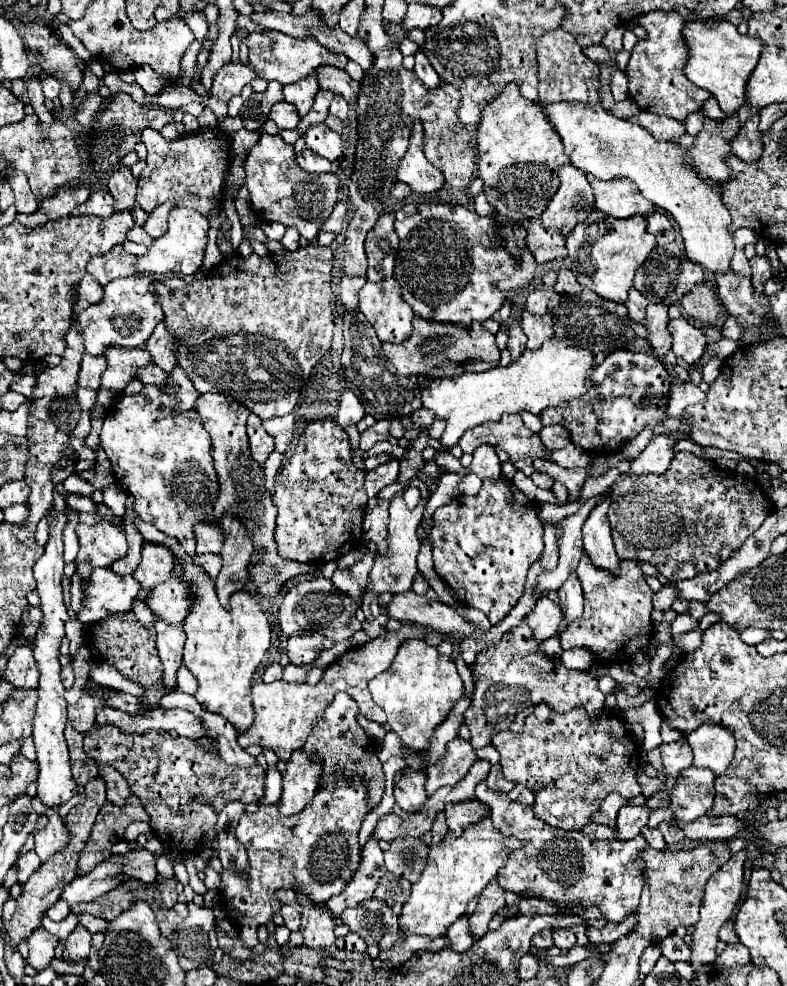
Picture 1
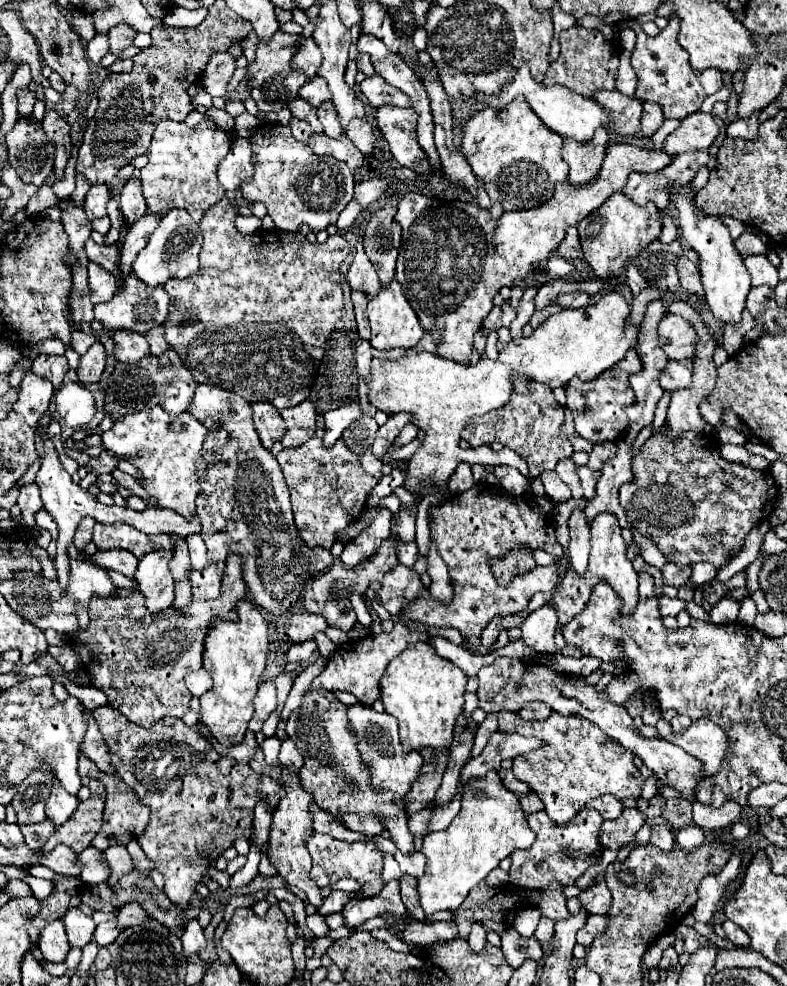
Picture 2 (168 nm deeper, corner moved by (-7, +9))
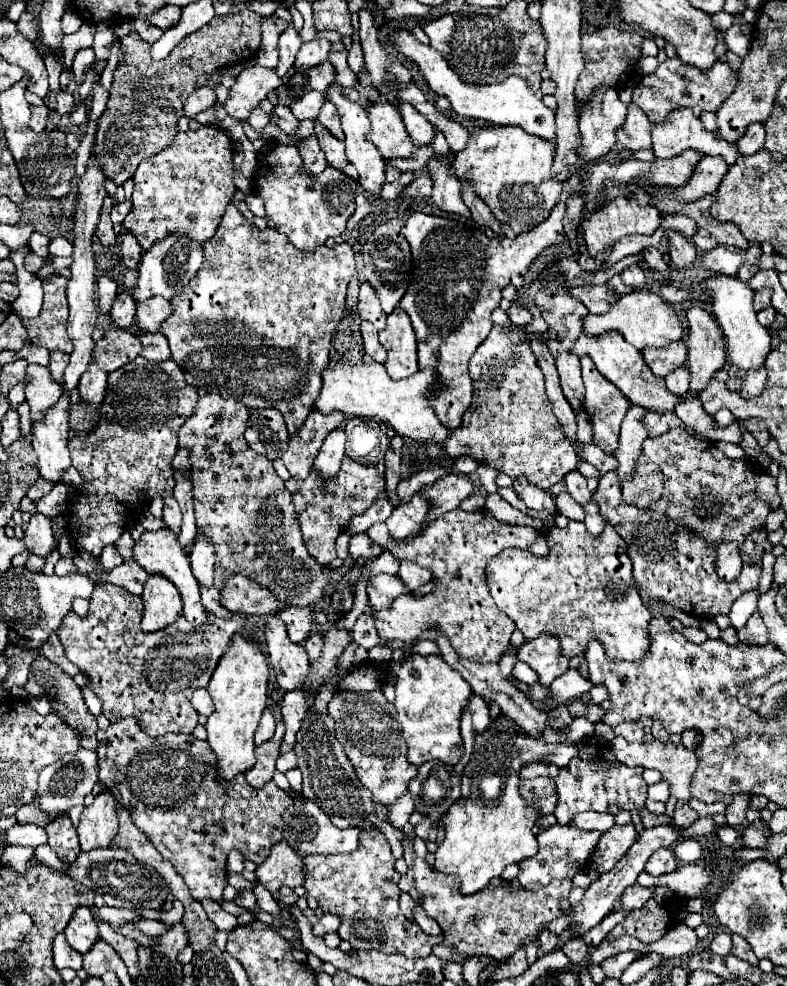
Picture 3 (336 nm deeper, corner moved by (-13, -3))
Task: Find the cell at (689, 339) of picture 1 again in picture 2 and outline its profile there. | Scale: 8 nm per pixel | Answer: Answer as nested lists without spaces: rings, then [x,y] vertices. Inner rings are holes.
[[[671,313],[659,323],[659,345],[669,359],[683,361],[693,357],[693,329],[683,317],[673,317]]]

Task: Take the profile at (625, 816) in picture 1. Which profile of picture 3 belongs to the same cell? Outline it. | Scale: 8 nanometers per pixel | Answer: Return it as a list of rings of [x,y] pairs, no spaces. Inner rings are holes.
[[[633,823],[629,825],[615,825],[611,831],[601,835],[597,851],[591,855],[591,867],[599,873],[607,873],[615,867],[617,861],[627,853],[627,849],[635,843],[637,829]]]

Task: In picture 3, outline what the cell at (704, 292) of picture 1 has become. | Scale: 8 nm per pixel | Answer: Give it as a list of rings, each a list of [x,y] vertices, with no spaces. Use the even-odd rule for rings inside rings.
[[[677,231],[669,233],[669,257],[671,265],[677,267],[677,271],[693,269],[695,259],[697,259],[697,249]]]

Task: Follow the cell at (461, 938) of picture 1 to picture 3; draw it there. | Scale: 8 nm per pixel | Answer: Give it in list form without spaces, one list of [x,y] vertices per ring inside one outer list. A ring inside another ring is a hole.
[[[365,829],[357,851],[347,855],[311,855],[303,859],[305,889],[317,903],[341,915],[339,937],[347,939],[353,949],[379,949],[385,953],[399,951],[407,959],[427,957],[431,949],[443,941],[443,935],[429,937],[415,921],[409,921],[399,911],[399,887],[393,883],[395,857],[385,835],[379,829]]]

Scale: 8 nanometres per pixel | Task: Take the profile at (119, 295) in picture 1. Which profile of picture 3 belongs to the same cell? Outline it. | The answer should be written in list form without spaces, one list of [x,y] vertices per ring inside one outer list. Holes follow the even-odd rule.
[[[151,297],[143,303],[137,303],[135,313],[135,325],[143,333],[157,333],[161,329],[161,323],[171,315],[171,303],[163,297]]]

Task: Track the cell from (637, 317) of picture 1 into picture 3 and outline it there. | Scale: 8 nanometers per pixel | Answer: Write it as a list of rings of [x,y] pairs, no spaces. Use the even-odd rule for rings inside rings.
[[[629,265],[629,267],[625,267],[623,271],[621,271],[621,277],[623,277],[623,281],[631,287],[631,289],[635,289],[635,291],[639,291],[639,289],[643,289],[645,287],[645,271],[639,267],[639,265]]]

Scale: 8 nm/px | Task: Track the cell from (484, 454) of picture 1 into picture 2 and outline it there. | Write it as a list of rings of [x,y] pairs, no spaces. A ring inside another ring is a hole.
[[[497,465],[493,473],[499,479],[501,487],[507,493],[513,493],[513,497],[523,497],[531,493],[531,481],[525,475],[521,475],[517,469],[507,467],[507,465]]]

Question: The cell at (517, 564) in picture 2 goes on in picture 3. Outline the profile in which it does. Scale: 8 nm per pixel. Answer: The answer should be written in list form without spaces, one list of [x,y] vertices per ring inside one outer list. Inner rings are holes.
[[[569,521],[565,529],[551,527],[547,535],[549,553],[547,557],[537,557],[521,549],[505,549],[493,557],[487,565],[487,585],[497,603],[497,607],[517,623],[517,629],[525,639],[535,639],[541,633],[553,633],[561,641],[565,657],[585,653],[587,641],[591,637],[599,639],[609,655],[609,659],[637,661],[647,655],[649,649],[649,619],[651,613],[641,601],[639,589],[633,581],[631,559],[627,555],[627,543],[623,537],[607,523],[603,533],[591,537],[585,525],[580,521]]]

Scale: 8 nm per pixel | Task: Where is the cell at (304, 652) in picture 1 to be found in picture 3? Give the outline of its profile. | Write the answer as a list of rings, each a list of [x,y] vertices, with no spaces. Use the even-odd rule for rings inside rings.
[[[289,607],[289,609],[283,609],[283,613],[279,613],[279,617],[285,621],[289,639],[293,643],[301,645],[311,637],[311,633],[313,633],[313,617],[311,617],[309,607]]]

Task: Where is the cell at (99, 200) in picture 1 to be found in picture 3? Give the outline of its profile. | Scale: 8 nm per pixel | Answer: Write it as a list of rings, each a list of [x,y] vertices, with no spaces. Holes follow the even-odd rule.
[[[107,197],[103,207],[101,207],[101,215],[99,215],[99,223],[97,223],[97,237],[99,241],[105,245],[105,247],[113,247],[117,237],[113,233],[113,223],[111,223],[111,207],[113,207],[113,201]]]

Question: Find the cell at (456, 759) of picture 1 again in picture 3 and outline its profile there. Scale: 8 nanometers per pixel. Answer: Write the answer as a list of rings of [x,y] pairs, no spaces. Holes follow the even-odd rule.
[[[403,793],[403,797],[399,797],[399,801],[395,801],[389,809],[389,823],[397,829],[403,829],[409,821],[409,815],[415,811],[415,801],[411,797],[411,793]]]

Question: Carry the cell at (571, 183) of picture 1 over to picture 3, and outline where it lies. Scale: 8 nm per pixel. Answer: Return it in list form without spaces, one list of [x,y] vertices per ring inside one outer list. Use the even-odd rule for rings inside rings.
[[[603,85],[583,101],[583,113],[579,119],[581,143],[577,147],[577,157],[581,163],[597,161],[605,157],[617,143],[617,129],[623,125],[627,105],[619,99],[617,91]]]

